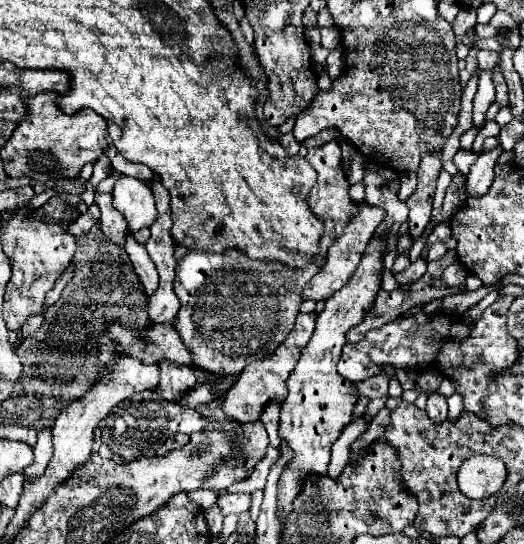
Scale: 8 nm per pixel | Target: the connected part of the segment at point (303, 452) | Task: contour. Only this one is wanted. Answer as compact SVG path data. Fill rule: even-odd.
M371 237L367 251L351 275L349 283L341 287L331 299L327 299L323 313L317 315L315 333L309 345L303 349L295 371L287 379L287 399L281 405L281 421L279 421L279 439L293 449L291 463L283 469L281 485L279 485L279 519L285 521L291 513L291 501L299 495L299 483L307 479L307 475L321 475L327 471L331 445L337 441L341 431L351 423L351 411L357 401L355 385L343 379L337 373L337 361L341 355L341 347L347 343L345 333L363 321L367 315L367 307L371 307L371 299L381 289L381 273L383 273L383 243Z

